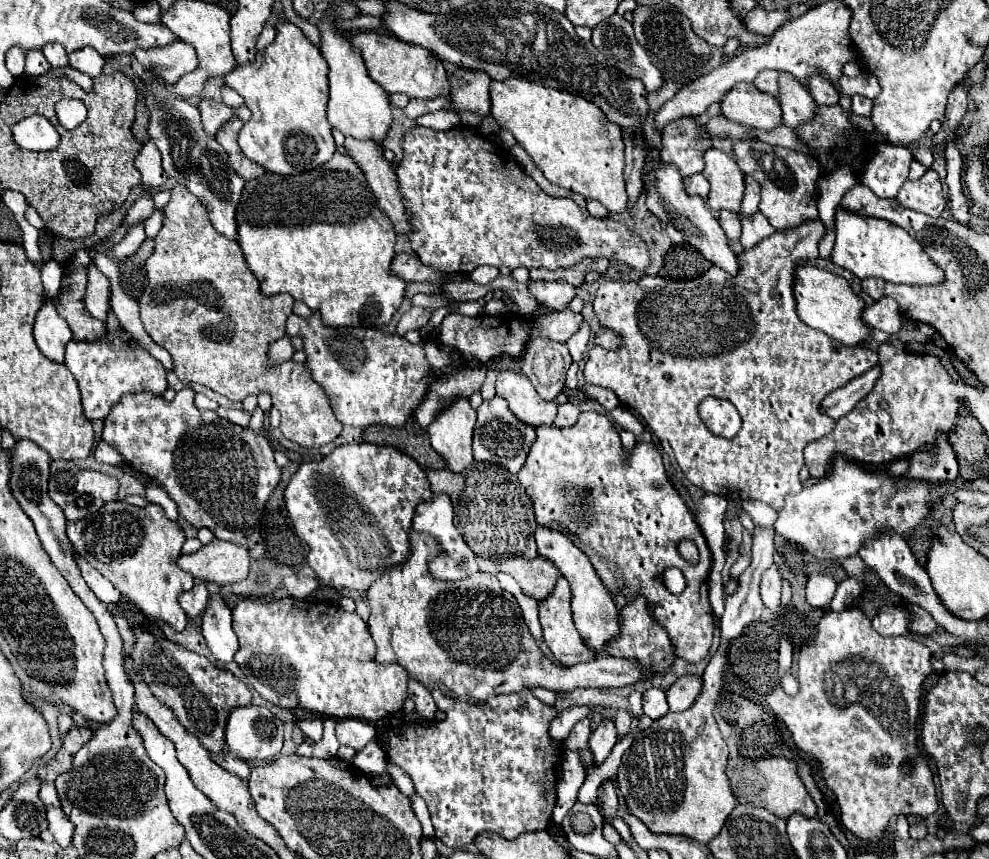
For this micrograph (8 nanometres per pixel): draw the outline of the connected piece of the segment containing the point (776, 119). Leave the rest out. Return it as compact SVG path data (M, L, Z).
M745 82L737 84L721 100L721 114L737 124L759 130L773 130L783 122L779 100Z

